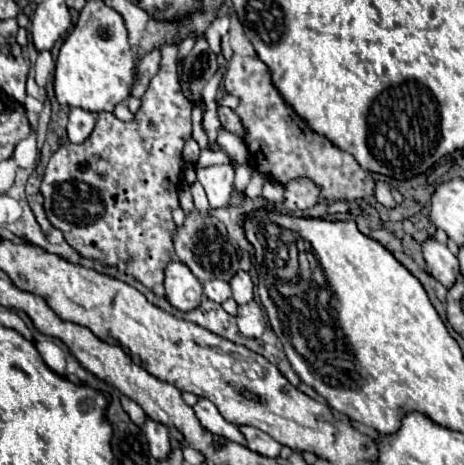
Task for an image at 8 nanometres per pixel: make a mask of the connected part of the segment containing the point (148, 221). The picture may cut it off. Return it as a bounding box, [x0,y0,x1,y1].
[42,45,192,289]

